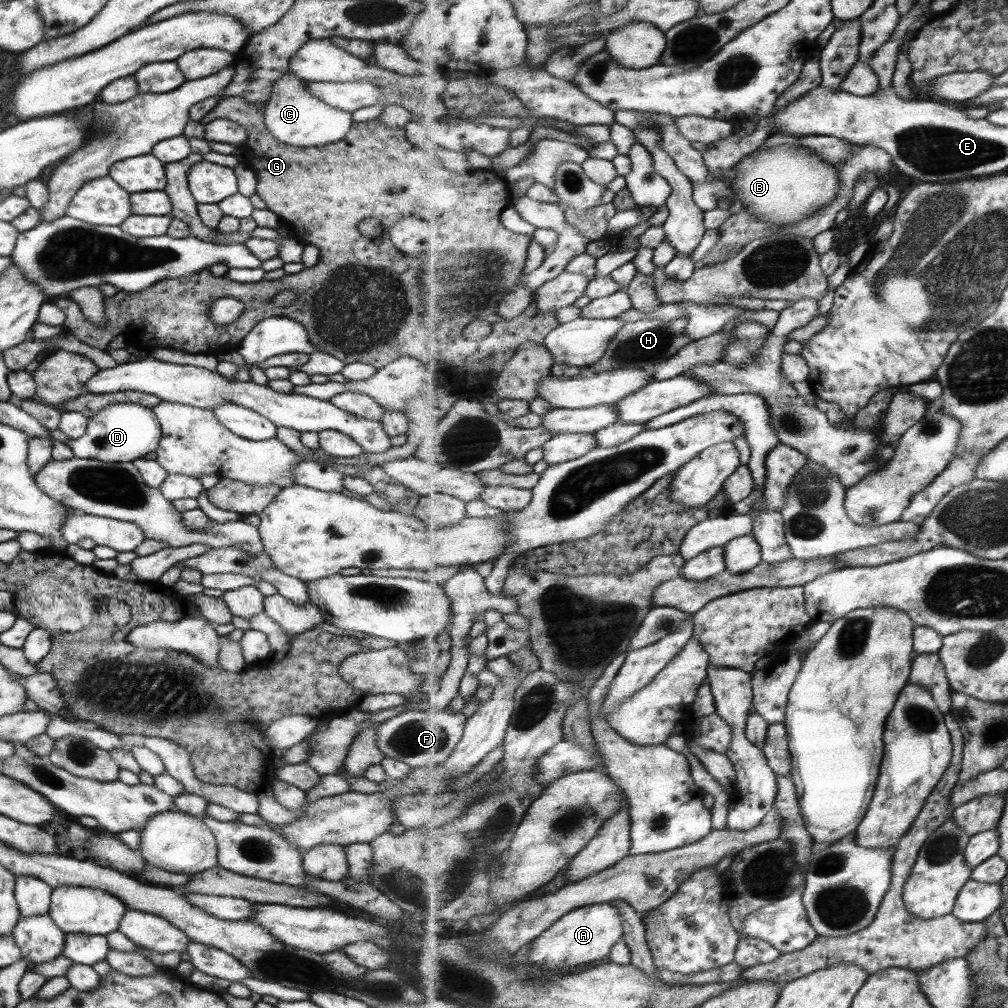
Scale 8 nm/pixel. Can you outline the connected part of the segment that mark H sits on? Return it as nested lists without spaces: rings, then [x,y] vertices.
[[[687,317],[671,320],[645,319],[637,322],[627,323],[611,341],[609,348],[605,351],[602,359],[593,365],[592,370],[596,373],[615,370],[616,368],[645,368],[650,373],[655,372],[656,365],[675,356],[686,344],[692,342],[687,334]]]

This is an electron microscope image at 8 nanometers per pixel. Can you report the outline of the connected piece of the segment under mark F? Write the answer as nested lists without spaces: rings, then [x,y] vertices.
[[[417,707],[405,710],[380,723],[376,730],[376,745],[385,758],[403,762],[409,768],[441,766],[452,756],[464,738],[468,716],[445,711],[421,711]]]

